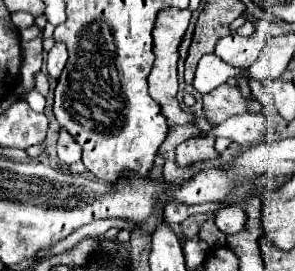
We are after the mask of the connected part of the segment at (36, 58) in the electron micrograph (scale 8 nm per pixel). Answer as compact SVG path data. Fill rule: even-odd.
M42 37L34 41L21 42L22 45L22 67L20 75L25 90L28 91L35 86L34 75L41 70L42 66Z

